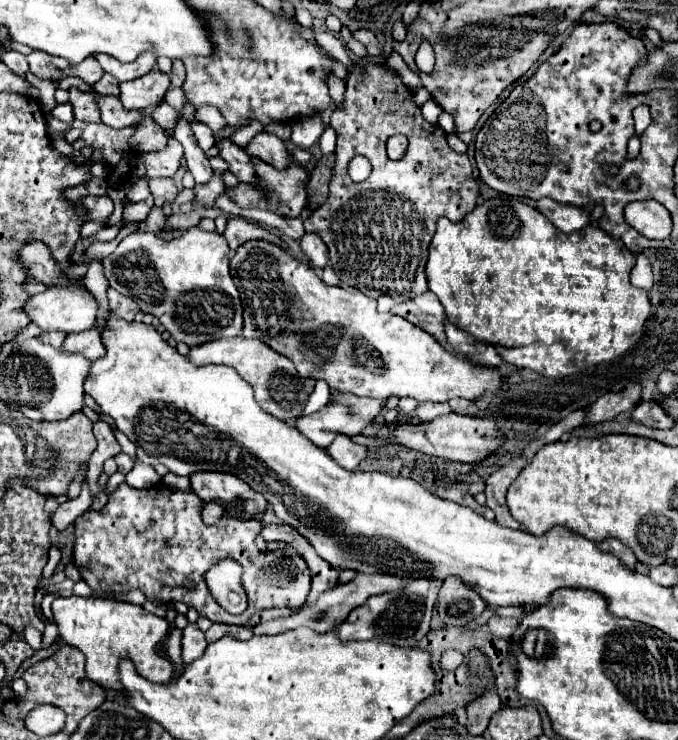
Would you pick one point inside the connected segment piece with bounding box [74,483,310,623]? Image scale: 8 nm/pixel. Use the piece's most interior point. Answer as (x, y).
(154, 540)

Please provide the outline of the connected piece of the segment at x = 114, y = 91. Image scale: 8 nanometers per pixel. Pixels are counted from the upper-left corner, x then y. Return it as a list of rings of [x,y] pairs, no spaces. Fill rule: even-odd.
[[[108,73],[94,85],[94,89],[96,89],[100,95],[114,95],[114,97],[120,95],[118,81],[116,81],[112,75],[108,75]]]

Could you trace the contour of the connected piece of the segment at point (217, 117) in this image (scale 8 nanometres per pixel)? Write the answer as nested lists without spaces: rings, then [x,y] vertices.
[[[201,106],[196,112],[196,117],[200,119],[202,123],[206,123],[212,131],[218,131],[218,129],[222,129],[222,127],[228,125],[228,123],[224,121],[224,117],[218,113],[218,109],[214,106]]]

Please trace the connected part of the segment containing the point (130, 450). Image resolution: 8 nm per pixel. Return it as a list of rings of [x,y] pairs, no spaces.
[[[114,427],[114,435],[118,437],[118,443],[120,443],[120,447],[122,447],[122,451],[126,453],[126,455],[130,455],[130,457],[134,457],[136,459],[136,445],[122,433],[122,431],[118,431],[116,427]]]

